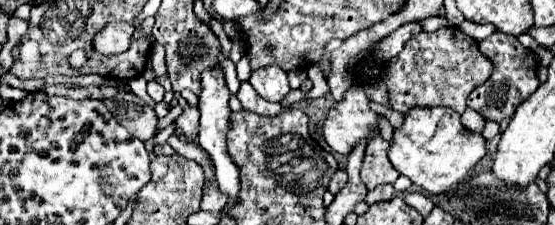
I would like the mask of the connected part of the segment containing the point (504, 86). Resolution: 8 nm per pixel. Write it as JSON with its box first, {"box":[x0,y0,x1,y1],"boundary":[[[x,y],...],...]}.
{"box":[467,32,539,122],"boundary":[[[495,32],[487,40],[479,42],[479,50],[495,62],[495,72],[491,74],[491,78],[485,84],[481,84],[477,90],[473,90],[469,94],[467,106],[479,110],[479,114],[483,114],[485,120],[501,122],[503,118],[511,118],[515,114],[517,106],[521,102],[525,102],[539,88],[537,58],[531,50],[523,48],[515,36],[509,36],[503,32]]]}

